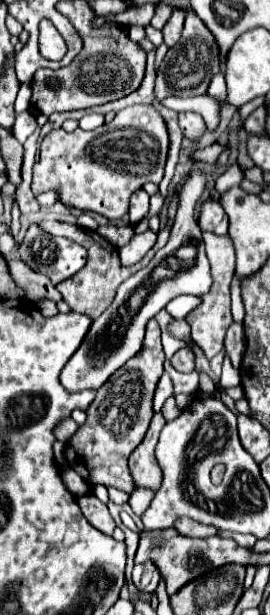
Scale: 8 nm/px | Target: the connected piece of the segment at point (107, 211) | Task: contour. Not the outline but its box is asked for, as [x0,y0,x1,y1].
[31,105,169,219]

